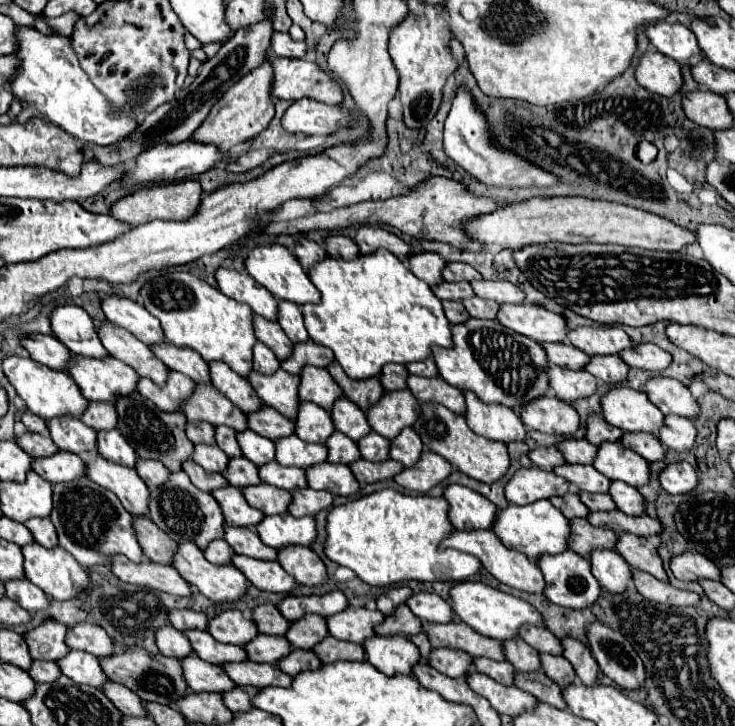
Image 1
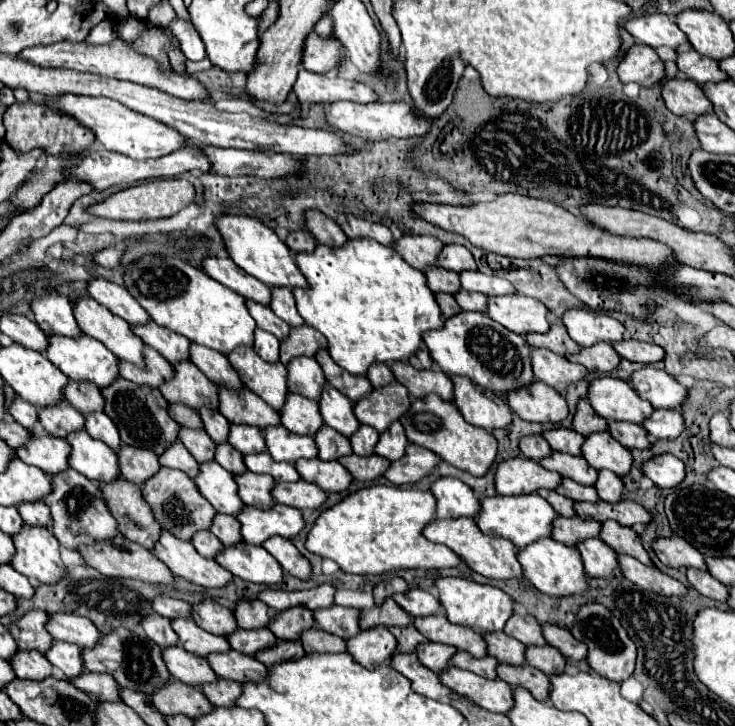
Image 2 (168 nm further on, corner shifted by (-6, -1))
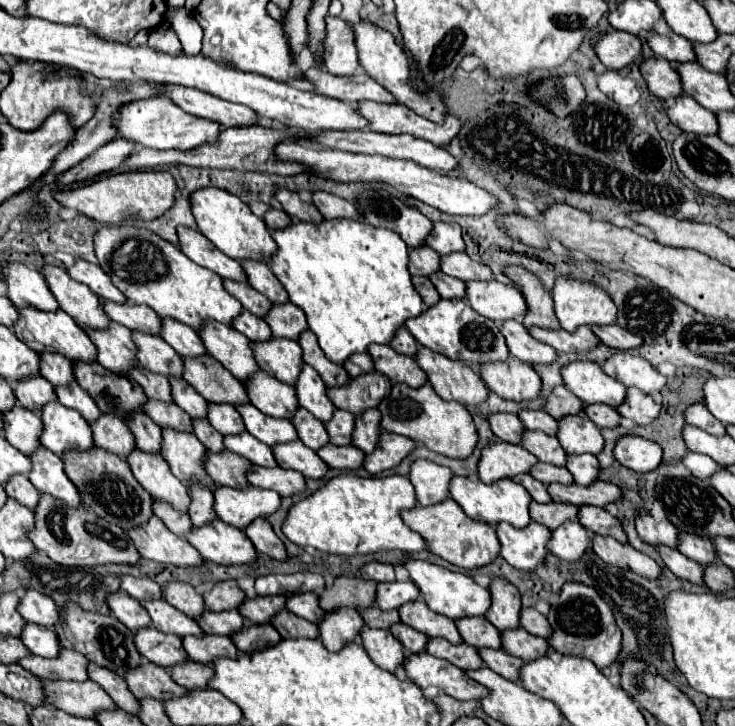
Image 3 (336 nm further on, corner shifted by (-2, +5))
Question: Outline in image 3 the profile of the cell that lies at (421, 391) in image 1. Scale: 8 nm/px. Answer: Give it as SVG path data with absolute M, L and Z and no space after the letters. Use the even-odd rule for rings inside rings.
M372 344L368 348L368 352L374 358L376 370L386 374L392 382L404 382L412 388L418 388L428 382L424 370L420 370L420 366L414 362L414 358L398 354L396 350L392 350L390 346L384 346L384 344Z

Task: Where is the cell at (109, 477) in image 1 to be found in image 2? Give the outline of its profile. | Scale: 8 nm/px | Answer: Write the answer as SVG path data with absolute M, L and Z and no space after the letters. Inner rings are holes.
M86 430L72 432L66 440L70 444L70 468L96 482L110 482L120 476L116 466L116 452L112 452L104 442L92 438Z

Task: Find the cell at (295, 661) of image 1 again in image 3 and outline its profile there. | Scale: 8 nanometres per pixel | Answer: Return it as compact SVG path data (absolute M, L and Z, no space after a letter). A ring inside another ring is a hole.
M248 624L242 632L232 636L232 642L238 646L238 650L250 654L282 642L282 636L276 632L276 628L272 628L272 624Z

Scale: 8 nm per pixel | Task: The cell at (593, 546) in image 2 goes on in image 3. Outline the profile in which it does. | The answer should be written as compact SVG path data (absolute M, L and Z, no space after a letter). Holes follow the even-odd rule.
M564 522L552 532L548 550L566 562L576 562L592 546L592 538L580 522Z

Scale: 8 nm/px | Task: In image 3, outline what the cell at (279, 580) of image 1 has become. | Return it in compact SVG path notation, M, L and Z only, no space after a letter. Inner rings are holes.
M214 520L208 526L194 528L186 540L202 554L204 560L212 560L222 566L238 566L252 564L258 558L256 548L244 532L224 524L222 520Z

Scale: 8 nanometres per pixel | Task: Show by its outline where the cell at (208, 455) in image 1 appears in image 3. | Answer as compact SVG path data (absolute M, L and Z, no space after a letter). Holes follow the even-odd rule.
M148 400L144 404L144 414L148 414L160 428L176 428L180 432L192 434L192 418L176 404Z

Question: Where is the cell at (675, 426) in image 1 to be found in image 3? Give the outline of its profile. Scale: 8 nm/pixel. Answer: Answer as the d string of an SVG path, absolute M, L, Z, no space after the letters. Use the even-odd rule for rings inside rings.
M628 388L626 400L622 406L618 406L618 412L640 426L646 426L656 420L656 416L660 416L662 404L658 404L652 396L640 392L638 388Z

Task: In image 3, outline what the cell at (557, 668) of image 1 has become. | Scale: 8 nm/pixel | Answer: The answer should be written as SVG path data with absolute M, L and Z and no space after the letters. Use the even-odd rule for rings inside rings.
M516 628L516 630L504 630L502 632L502 648L516 656L516 658L522 658L524 662L530 662L530 660L536 660L536 658L542 658L546 656L550 644L544 640L544 638L538 638L538 636L532 636L528 634L524 628Z

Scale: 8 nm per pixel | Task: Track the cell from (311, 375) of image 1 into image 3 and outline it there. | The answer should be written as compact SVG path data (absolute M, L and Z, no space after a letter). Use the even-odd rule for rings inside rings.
M272 338L268 342L252 342L252 348L256 362L264 372L282 380L284 384L296 384L296 376L300 376L300 368L304 366L302 348L298 342Z

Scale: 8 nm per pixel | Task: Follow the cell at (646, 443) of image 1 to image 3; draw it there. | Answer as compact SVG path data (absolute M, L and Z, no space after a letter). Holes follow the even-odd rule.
M584 404L584 412L594 424L598 424L598 428L618 428L622 420L616 408L610 408L606 404Z

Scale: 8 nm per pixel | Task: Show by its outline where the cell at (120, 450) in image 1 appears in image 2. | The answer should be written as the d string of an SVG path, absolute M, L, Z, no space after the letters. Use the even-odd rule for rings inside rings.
M90 412L90 414L84 414L84 430L92 436L92 438L98 438L102 442L106 442L112 450L118 450L120 448L120 434L116 432L116 426L114 422L102 414L102 412Z

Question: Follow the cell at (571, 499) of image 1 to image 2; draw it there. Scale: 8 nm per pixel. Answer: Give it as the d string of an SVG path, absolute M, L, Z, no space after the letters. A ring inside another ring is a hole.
M536 490L544 500L548 500L552 506L554 506L554 510L560 514L560 516L574 516L574 510L572 510L572 500L568 500L568 498L564 498L564 496L560 496L560 494L556 494L554 490Z

